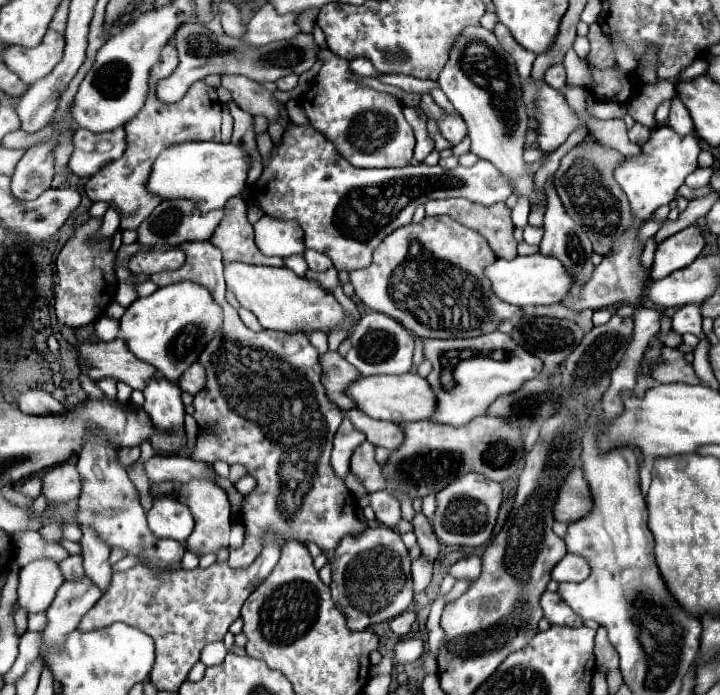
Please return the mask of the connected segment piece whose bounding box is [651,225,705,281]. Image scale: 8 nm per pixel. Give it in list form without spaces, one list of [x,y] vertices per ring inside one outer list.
[[[695,225],[667,237],[657,245],[655,261],[651,267],[651,279],[657,281],[681,267],[691,265],[699,257],[703,245],[703,237]]]

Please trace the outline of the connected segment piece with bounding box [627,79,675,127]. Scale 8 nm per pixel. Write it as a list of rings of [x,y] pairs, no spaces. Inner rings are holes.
[[[657,79],[657,83],[653,85],[645,85],[641,89],[639,95],[635,95],[627,105],[631,105],[631,117],[637,121],[637,113],[633,115],[633,107],[639,111],[641,115],[641,123],[645,123],[647,127],[653,127],[655,125],[655,111],[657,107],[667,101],[667,99],[673,99],[675,95],[675,81],[669,81],[669,79]]]

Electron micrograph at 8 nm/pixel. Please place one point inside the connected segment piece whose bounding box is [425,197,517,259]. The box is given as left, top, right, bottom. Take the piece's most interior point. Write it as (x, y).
(494, 222)

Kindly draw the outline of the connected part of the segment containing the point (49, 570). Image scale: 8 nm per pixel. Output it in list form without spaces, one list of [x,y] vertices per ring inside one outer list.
[[[37,559],[25,565],[19,575],[19,607],[27,617],[45,611],[53,603],[61,583],[63,575],[57,563],[51,559]]]

